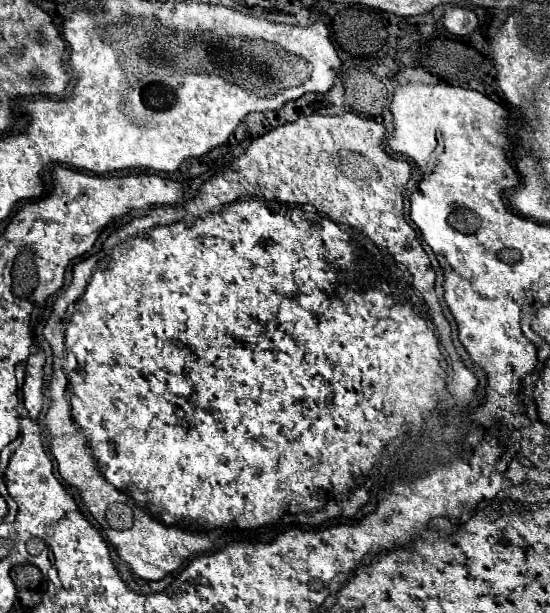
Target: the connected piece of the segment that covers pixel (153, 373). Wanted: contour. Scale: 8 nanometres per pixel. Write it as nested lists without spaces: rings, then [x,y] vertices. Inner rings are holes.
[[[352,112],[338,114],[338,116],[322,116],[322,114],[302,116],[302,118],[298,118],[296,122],[290,122],[290,124],[284,124],[284,126],[270,130],[270,132],[265,133],[263,136],[253,139],[252,144],[246,148],[246,152],[244,152],[240,158],[236,158],[232,166],[228,166],[226,170],[217,173],[217,177],[212,176],[208,179],[207,182],[201,186],[200,190],[198,190],[198,196],[194,196],[190,202],[180,204],[180,206],[176,204],[176,206],[156,208],[156,210],[150,214],[150,226],[154,226],[154,224],[168,224],[168,226],[154,226],[154,228],[146,230],[146,232],[140,234],[140,236],[134,236],[134,238],[128,238],[128,240],[120,242],[120,244],[112,250],[110,260],[108,260],[106,264],[102,264],[102,266],[94,272],[94,276],[92,276],[88,288],[86,288],[88,272],[84,270],[84,264],[78,264],[78,266],[74,268],[74,280],[72,280],[72,284],[70,284],[68,290],[62,292],[62,294],[58,296],[58,300],[54,302],[52,314],[50,314],[50,318],[48,318],[46,326],[44,326],[44,338],[46,338],[46,342],[50,344],[52,354],[54,354],[54,364],[52,364],[52,370],[54,370],[54,372],[52,372],[52,378],[50,378],[50,382],[48,382],[50,408],[48,408],[48,412],[46,412],[46,426],[48,426],[50,436],[52,436],[52,438],[50,438],[50,452],[52,452],[52,456],[54,456],[56,462],[58,462],[58,472],[60,472],[60,476],[62,476],[70,486],[76,486],[76,488],[80,490],[80,496],[82,496],[84,506],[86,506],[86,508],[90,510],[90,514],[96,518],[96,522],[98,522],[100,528],[104,530],[106,538],[108,538],[110,544],[116,548],[118,556],[130,566],[130,570],[132,570],[138,578],[144,578],[144,580],[162,580],[166,574],[170,574],[172,570],[176,570],[186,558],[190,558],[190,556],[194,556],[194,554],[198,554],[198,552],[206,552],[206,550],[212,548],[212,542],[210,542],[208,536],[204,536],[204,534],[188,534],[188,532],[202,532],[202,530],[206,530],[206,528],[228,526],[228,524],[236,524],[238,528],[260,528],[260,526],[264,526],[264,524],[270,524],[270,522],[282,518],[284,512],[296,514],[296,512],[308,512],[308,510],[322,510],[322,508],[326,506],[326,502],[328,502],[328,500],[318,500],[322,492],[328,494],[330,498],[344,498],[344,500],[346,500],[346,498],[350,496],[350,492],[356,488],[356,480],[354,480],[354,478],[358,478],[358,486],[362,486],[362,484],[366,482],[370,470],[372,470],[376,464],[380,464],[380,458],[382,458],[382,454],[384,454],[384,448],[386,448],[386,444],[388,444],[390,440],[394,440],[394,438],[406,434],[406,430],[420,428],[424,422],[427,427],[429,424],[435,427],[436,418],[433,418],[432,414],[436,412],[438,400],[446,394],[446,376],[448,376],[448,372],[446,372],[446,360],[444,360],[444,356],[442,356],[442,352],[440,352],[440,344],[444,346],[444,350],[448,352],[450,358],[460,358],[460,356],[458,356],[458,352],[456,352],[456,348],[454,348],[454,344],[452,344],[450,324],[448,324],[446,316],[442,314],[442,306],[440,306],[440,302],[438,302],[438,298],[436,298],[436,292],[434,292],[434,270],[432,270],[432,266],[430,266],[428,254],[426,254],[424,248],[420,246],[414,228],[410,228],[408,222],[404,220],[402,192],[404,192],[404,188],[406,188],[406,182],[410,180],[410,166],[408,166],[408,162],[398,160],[398,158],[392,158],[390,154],[386,154],[386,152],[382,150],[384,132],[386,132],[384,126],[378,124],[376,120],[372,120],[372,118],[362,118],[362,116],[356,116],[356,114],[352,114]],[[296,204],[312,204],[312,206],[316,206],[316,210],[318,210],[320,214],[318,214],[318,212],[308,212],[308,210],[304,210],[302,206],[296,206]],[[186,214],[204,216],[204,218],[192,218],[192,216],[184,218]],[[392,256],[394,256],[400,264],[404,264],[404,266],[408,268],[408,272],[412,274],[412,284],[414,284],[414,288],[424,296],[424,302],[426,302],[426,304],[422,302],[422,298],[418,296],[418,292],[416,292],[416,290],[412,288],[412,284],[408,282],[406,270],[402,270],[400,264],[398,264]],[[72,302],[76,302],[76,304],[74,304],[74,310],[70,312],[70,316],[68,316],[68,320],[66,320],[66,342],[64,342],[64,312],[66,312],[66,308],[68,308]],[[310,320],[314,320],[316,326],[310,326],[310,324],[308,324]],[[434,326],[436,326],[436,330],[438,330],[440,342],[438,342],[438,338],[436,338]],[[64,344],[66,344],[66,354],[68,354],[66,372],[68,372],[68,378],[70,378],[70,394],[72,394],[72,398],[68,396],[68,378],[66,378],[66,374],[64,374]],[[296,456],[298,456],[298,462],[300,462],[300,470],[294,470],[294,462],[296,462],[294,458],[296,458]],[[130,496],[136,500],[136,504],[138,504],[140,508],[142,508],[142,506],[150,508],[150,514],[152,514],[156,520],[154,520],[152,516],[144,514],[144,510],[140,510],[140,508],[134,504],[134,500],[132,500]]]

